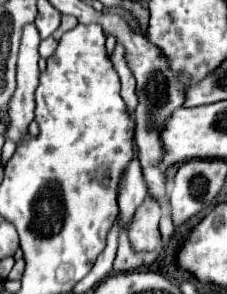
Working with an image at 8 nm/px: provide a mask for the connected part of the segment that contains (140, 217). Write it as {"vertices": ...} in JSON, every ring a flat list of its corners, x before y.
{"vertices":[[147,195,145,201,135,211,135,219,129,227,129,235,135,251,155,251,161,245,159,215,161,215,161,207,157,199]]}

